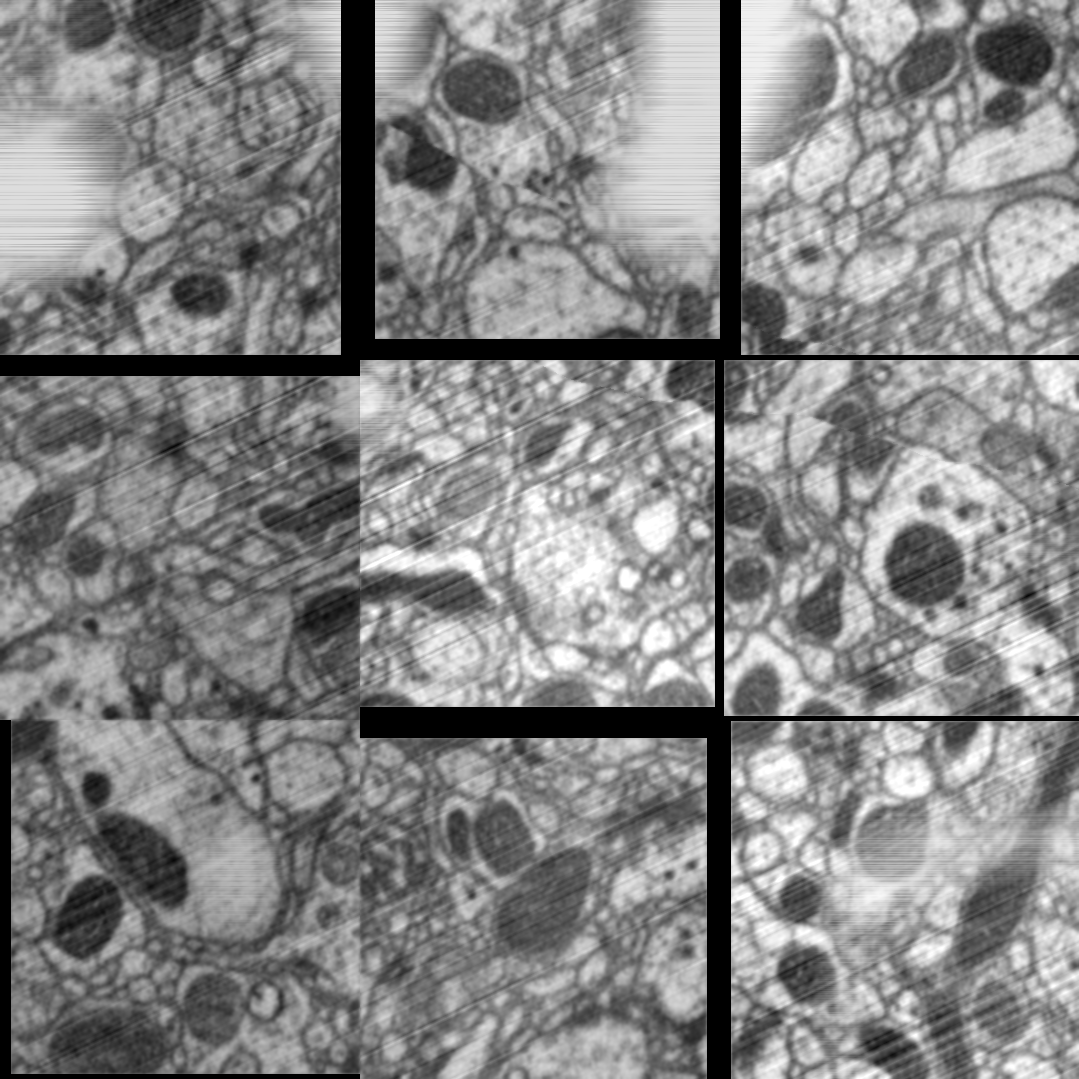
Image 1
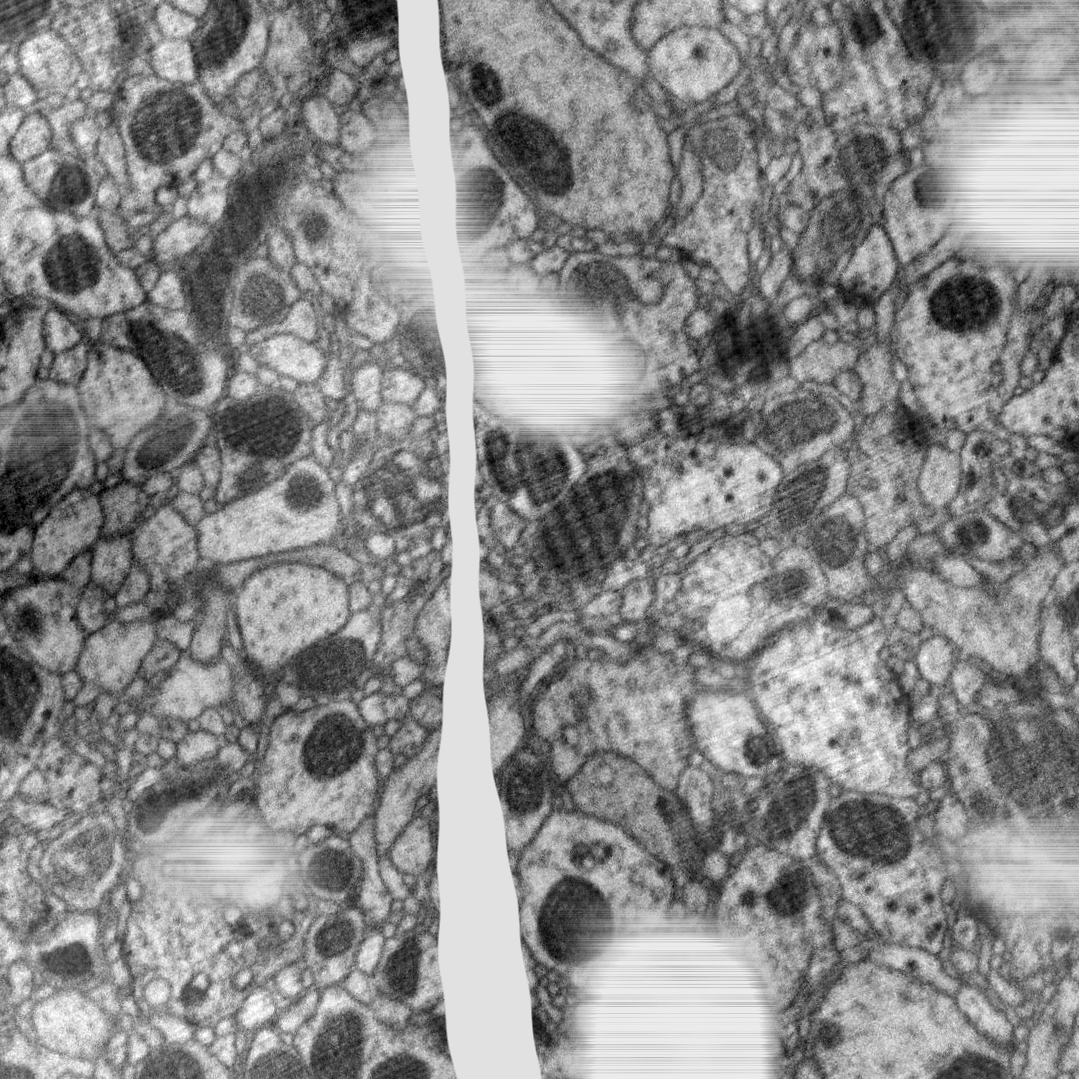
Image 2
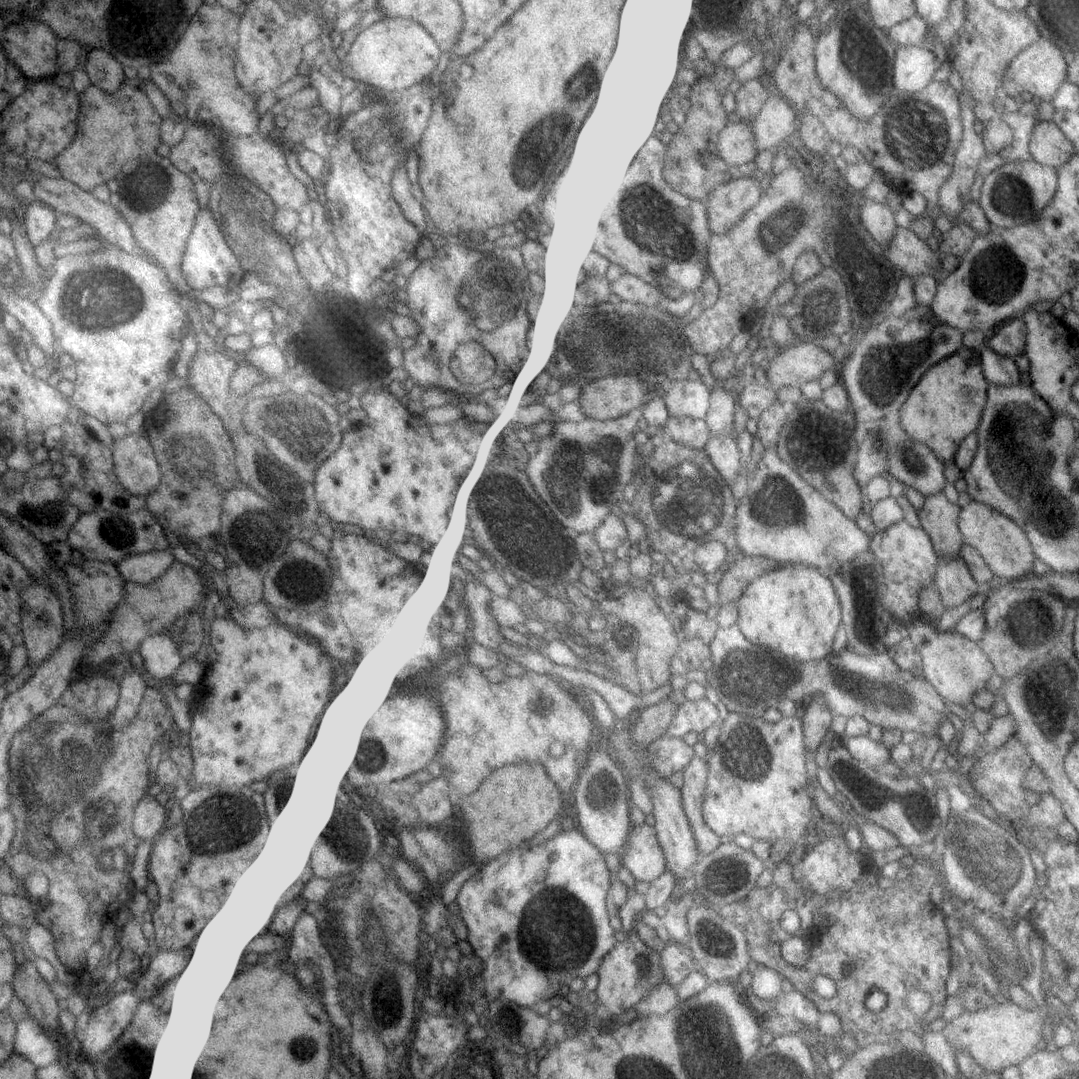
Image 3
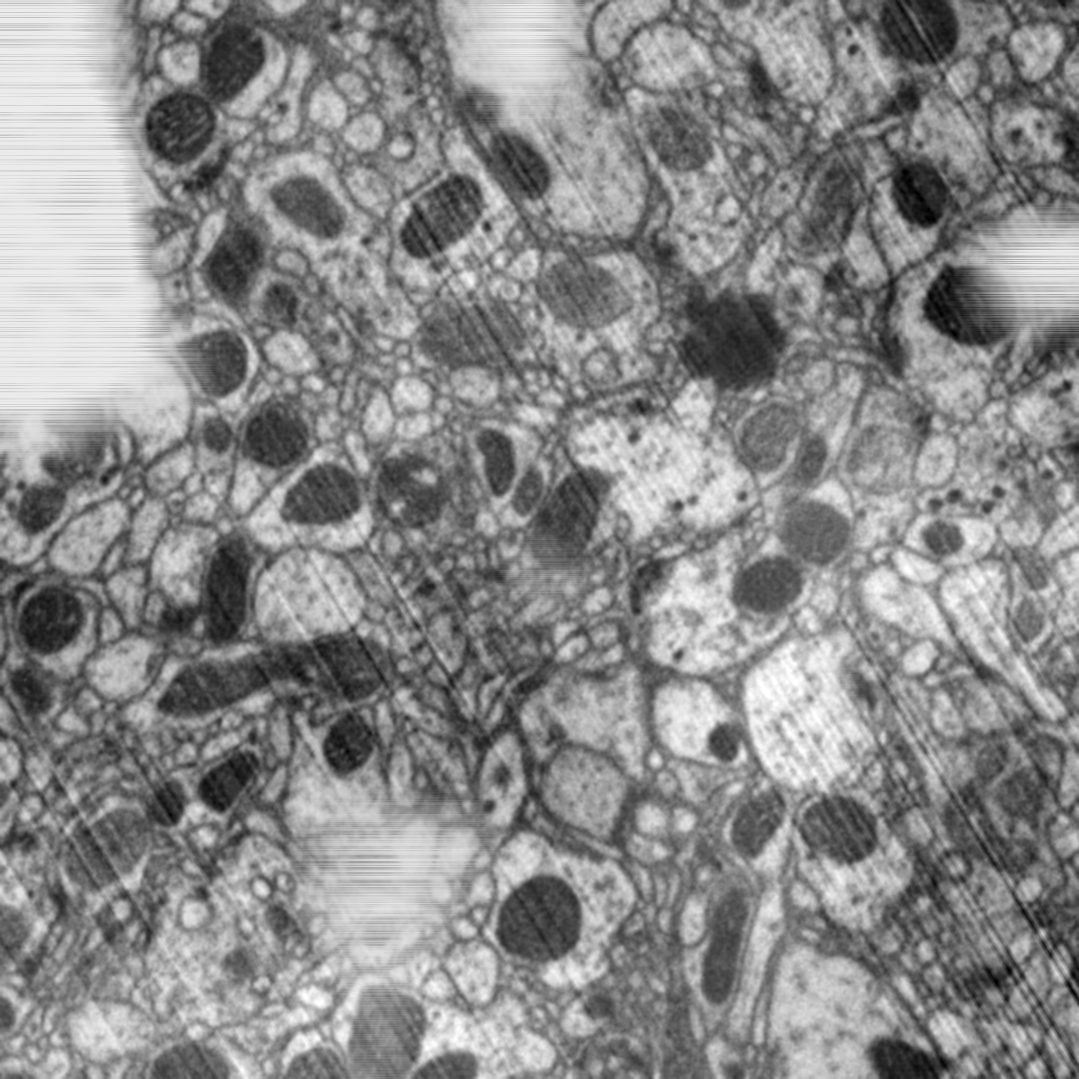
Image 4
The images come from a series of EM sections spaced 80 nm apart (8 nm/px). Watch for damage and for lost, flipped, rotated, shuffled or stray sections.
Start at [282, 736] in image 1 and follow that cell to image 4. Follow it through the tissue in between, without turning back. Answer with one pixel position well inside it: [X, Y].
[617, 20]

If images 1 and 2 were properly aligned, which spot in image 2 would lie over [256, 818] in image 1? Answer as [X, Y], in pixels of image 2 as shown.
[645, 106]

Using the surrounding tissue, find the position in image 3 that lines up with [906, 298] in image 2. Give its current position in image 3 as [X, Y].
[170, 294]

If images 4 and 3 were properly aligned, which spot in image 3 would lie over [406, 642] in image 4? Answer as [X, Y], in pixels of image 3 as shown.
[698, 654]

